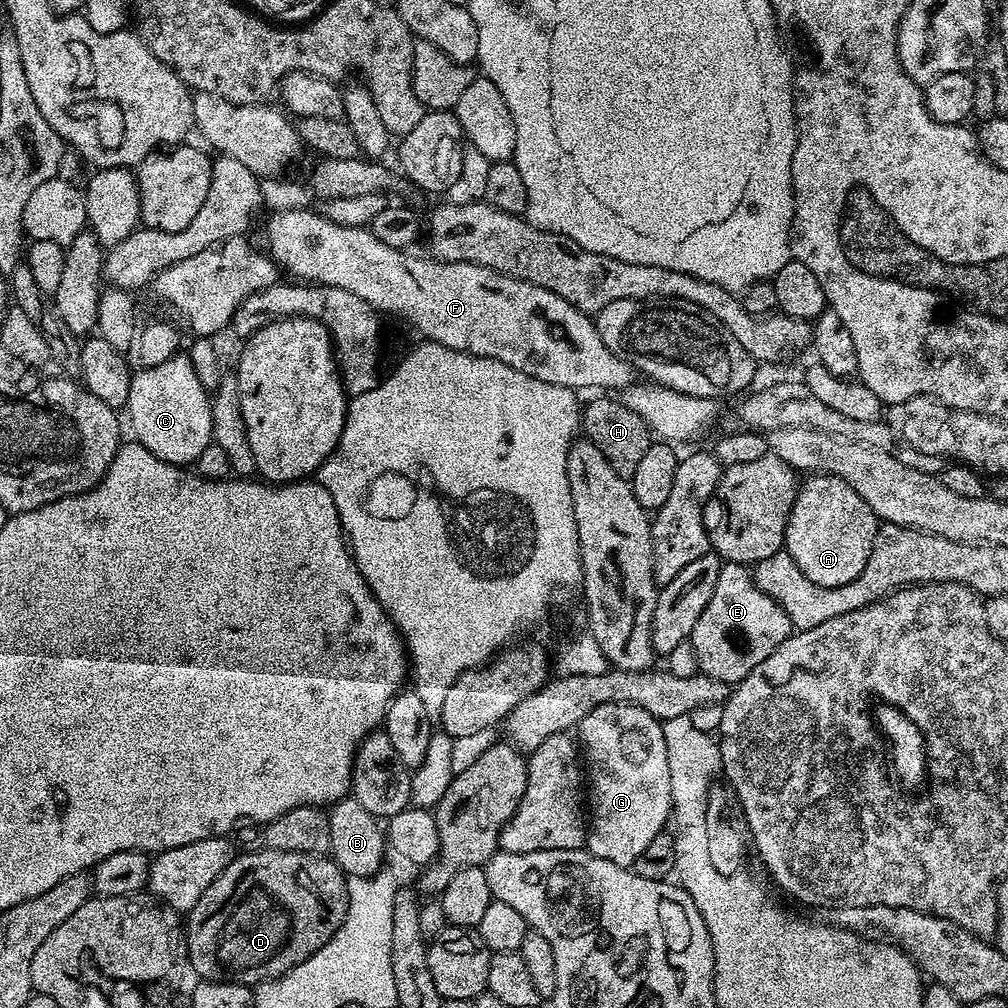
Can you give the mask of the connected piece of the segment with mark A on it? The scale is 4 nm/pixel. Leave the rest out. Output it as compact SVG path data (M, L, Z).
M812 474L799 485L784 531L783 551L794 558L798 570L818 586L837 588L854 582L870 559L878 521L874 510L842 478Z

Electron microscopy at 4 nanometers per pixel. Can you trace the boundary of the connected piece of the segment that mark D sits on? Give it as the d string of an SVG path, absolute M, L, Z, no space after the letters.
M263 847L259 852L246 852L232 859L230 866L206 886L206 894L202 894L187 913L186 960L191 971L193 968L200 975L201 981L226 980L255 986L306 962L330 942L347 913L348 882L335 860L328 856L294 854Z

